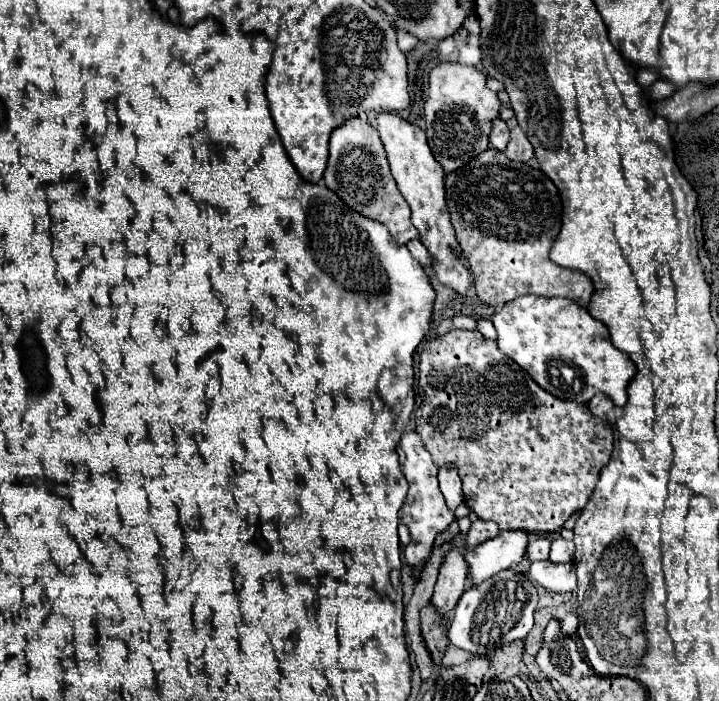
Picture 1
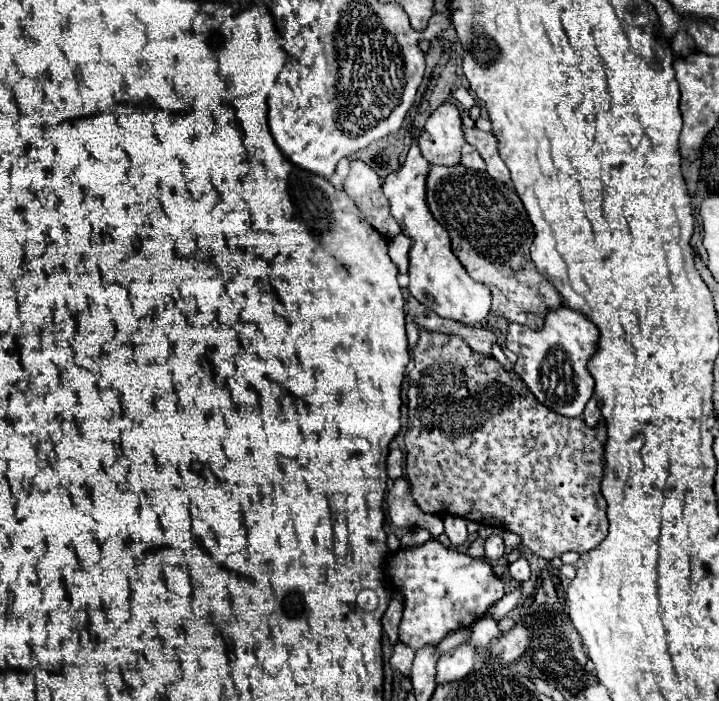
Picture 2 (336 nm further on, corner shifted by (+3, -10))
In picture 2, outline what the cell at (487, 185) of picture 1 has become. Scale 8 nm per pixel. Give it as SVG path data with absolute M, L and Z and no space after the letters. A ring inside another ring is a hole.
M456 164L450 168L432 166L428 172L428 180L426 180L426 202L428 202L432 216L446 228L452 240L452 252L456 254L460 264L466 268L466 272L476 282L482 282L490 290L492 312L498 316L504 316L508 322L516 322L532 330L540 330L544 324L546 312L562 306L562 298L556 292L556 288L542 274L536 272L534 264L530 262L528 248L532 244L534 232L528 220L528 214L518 194L514 192L514 188L508 188L506 184L492 180L488 172L472 172L470 168L464 168L462 164Z

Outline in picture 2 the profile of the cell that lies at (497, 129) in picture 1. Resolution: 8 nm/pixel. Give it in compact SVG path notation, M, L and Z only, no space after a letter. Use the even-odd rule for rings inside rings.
M464 144L460 152L462 152L462 160L460 160L460 162L462 162L466 168L472 168L472 170L484 170L484 160L480 160L476 148L472 148L470 144Z

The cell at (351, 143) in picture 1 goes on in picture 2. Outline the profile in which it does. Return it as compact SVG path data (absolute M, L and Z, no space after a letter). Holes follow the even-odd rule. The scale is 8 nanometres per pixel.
M350 162L350 174L344 182L344 192L356 202L364 218L384 236L394 238L400 234L400 226L390 214L390 204L382 194L382 180L378 174L364 162Z

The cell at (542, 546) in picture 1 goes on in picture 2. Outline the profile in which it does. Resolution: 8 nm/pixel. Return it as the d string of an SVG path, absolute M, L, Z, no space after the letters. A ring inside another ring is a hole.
M522 556L522 558L518 558L516 562L512 562L512 564L508 566L508 572L510 572L510 576L512 576L516 582L526 582L526 580L530 578L530 564L528 564L528 560Z

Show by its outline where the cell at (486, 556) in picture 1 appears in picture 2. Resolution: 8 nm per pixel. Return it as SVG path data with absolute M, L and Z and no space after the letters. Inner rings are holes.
M434 538L390 554L386 558L386 584L402 594L404 616L400 622L400 640L412 650L438 644L446 634L470 626L504 596L504 582L494 576L486 560L444 548Z

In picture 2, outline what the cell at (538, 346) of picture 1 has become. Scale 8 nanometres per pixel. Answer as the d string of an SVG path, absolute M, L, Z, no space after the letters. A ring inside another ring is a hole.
M558 306L546 314L542 330L510 324L506 348L518 356L514 368L540 404L546 404L546 408L560 416L580 418L584 406L594 394L594 380L586 370L586 362L596 352L596 338L598 328L582 312Z

